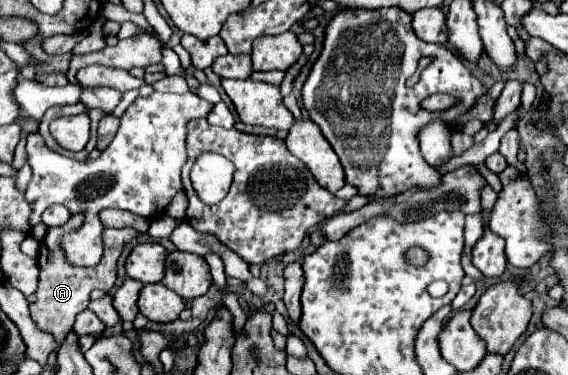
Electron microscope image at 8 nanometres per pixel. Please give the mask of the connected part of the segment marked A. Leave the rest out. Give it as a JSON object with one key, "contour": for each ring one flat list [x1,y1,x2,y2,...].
{"contour":[[72,214,68,218,68,222,64,226,52,226,48,228,46,238,40,242,40,250,38,250,38,266,40,266,40,280,38,280,38,288,36,288,36,302,30,304,30,316,34,320,34,324,52,334,56,344,64,344,64,336,68,336,68,332,72,332,72,324,76,314,80,314,88,302,90,302,90,292,94,288,100,288,104,292,108,292,114,282,116,282,116,260,124,248,126,242,130,242,132,238,138,236,138,232,134,228,118,228,118,230,104,230,102,240,104,240,104,256,100,260,98,266,94,268,72,268,66,264,64,254,60,250,60,238,64,232,78,228,83,223,84,216,82,214]]}

